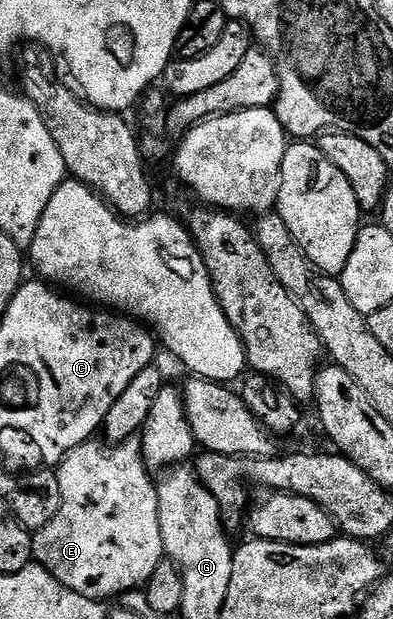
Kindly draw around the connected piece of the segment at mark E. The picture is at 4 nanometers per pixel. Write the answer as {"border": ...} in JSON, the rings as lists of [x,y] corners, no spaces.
{"border":[[[129,437],[128,440],[117,443],[103,443],[101,440],[99,441],[98,439],[85,441],[80,447],[68,451],[68,455],[58,462],[56,472],[60,479],[60,499],[62,500],[60,503],[60,515],[56,515],[56,519],[52,519],[52,523],[48,523],[48,527],[37,530],[33,534],[33,539],[34,561],[37,564],[43,565],[52,576],[60,579],[60,583],[64,583],[64,587],[76,591],[76,595],[84,595],[93,601],[106,603],[109,602],[109,597],[114,597],[114,599],[121,598],[123,593],[133,589],[142,589],[149,583],[156,571],[156,567],[164,559],[164,539],[160,539],[158,487],[155,478],[150,478],[153,477],[152,471],[147,467],[146,460],[142,454],[141,440],[138,437]]]}

